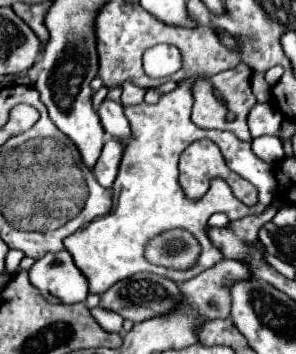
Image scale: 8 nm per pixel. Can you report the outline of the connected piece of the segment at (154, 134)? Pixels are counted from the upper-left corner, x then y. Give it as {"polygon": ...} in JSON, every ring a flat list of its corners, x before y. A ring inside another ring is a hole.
{"polygon":[[196,77,186,79,184,83,178,83,176,89,162,95,156,105,140,103,140,105,124,107,124,113,132,127,132,139,122,141,124,157,120,163,118,179,114,183,114,187,120,187,116,209,100,219,94,219,90,225,78,229,74,235,64,239,64,247,72,255,76,267,88,279,90,293,102,295,114,283,128,279,140,271,164,275,178,283,196,277,198,273,202,273,208,267,214,267,218,261,222,261,222,253,206,237,208,217,216,211,222,211,230,217,230,221,236,221,246,215,262,213,266,209,266,205,274,199,274,191,276,191,274,165,256,157,252,151,252,145,240,141,232,133,200,129,190,121,190,111,192,111,192,103,194,103,194,95,190,95,190,87,194,83,196,83],[198,139,210,139,210,141,218,143,220,151,224,153,226,163,232,165,232,171,238,173,240,177,248,179,258,189,258,203,254,207,246,207,242,201,238,201,234,197,230,185,218,177,214,177,210,181,210,189,202,199,190,201,184,197,184,193,178,185,178,157,192,141,198,141],[168,229,186,229,198,239,198,243,202,245,202,253,194,267,180,271,180,269,152,265,146,261,146,257,144,257,146,243,152,237,156,237]]}

